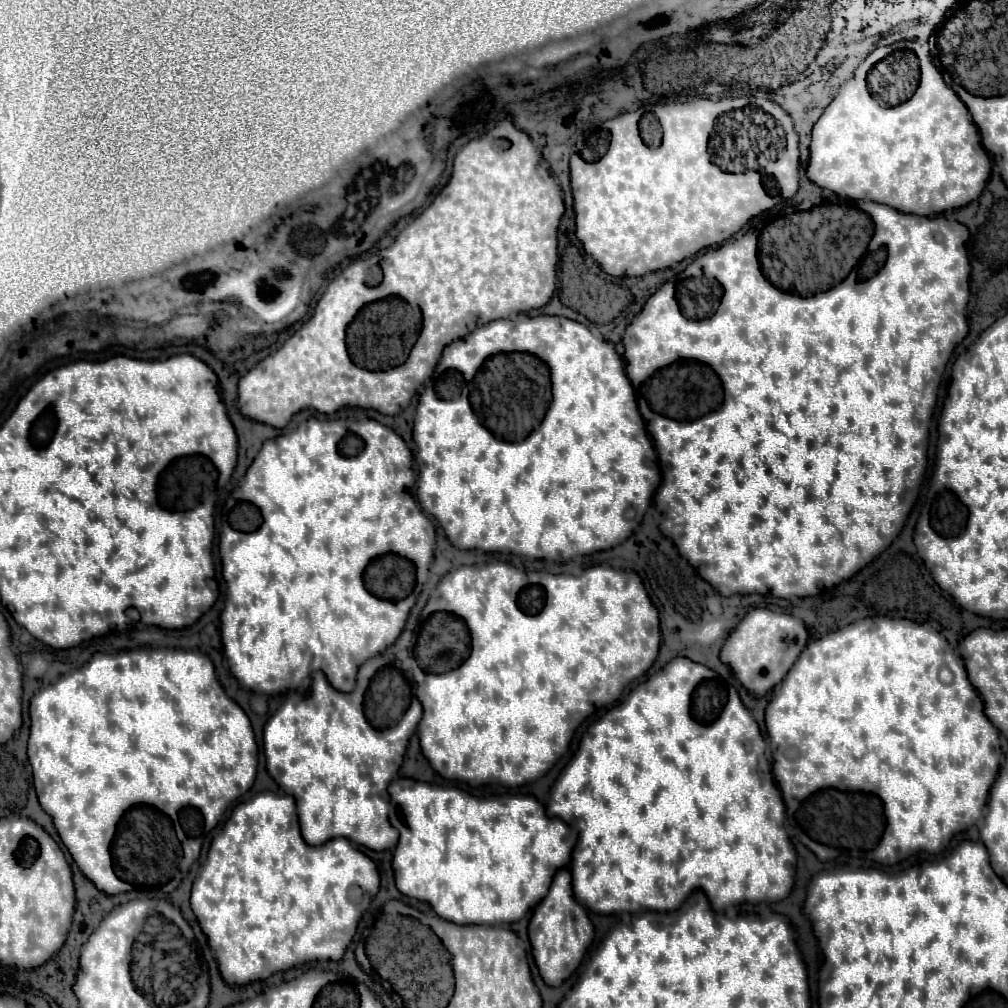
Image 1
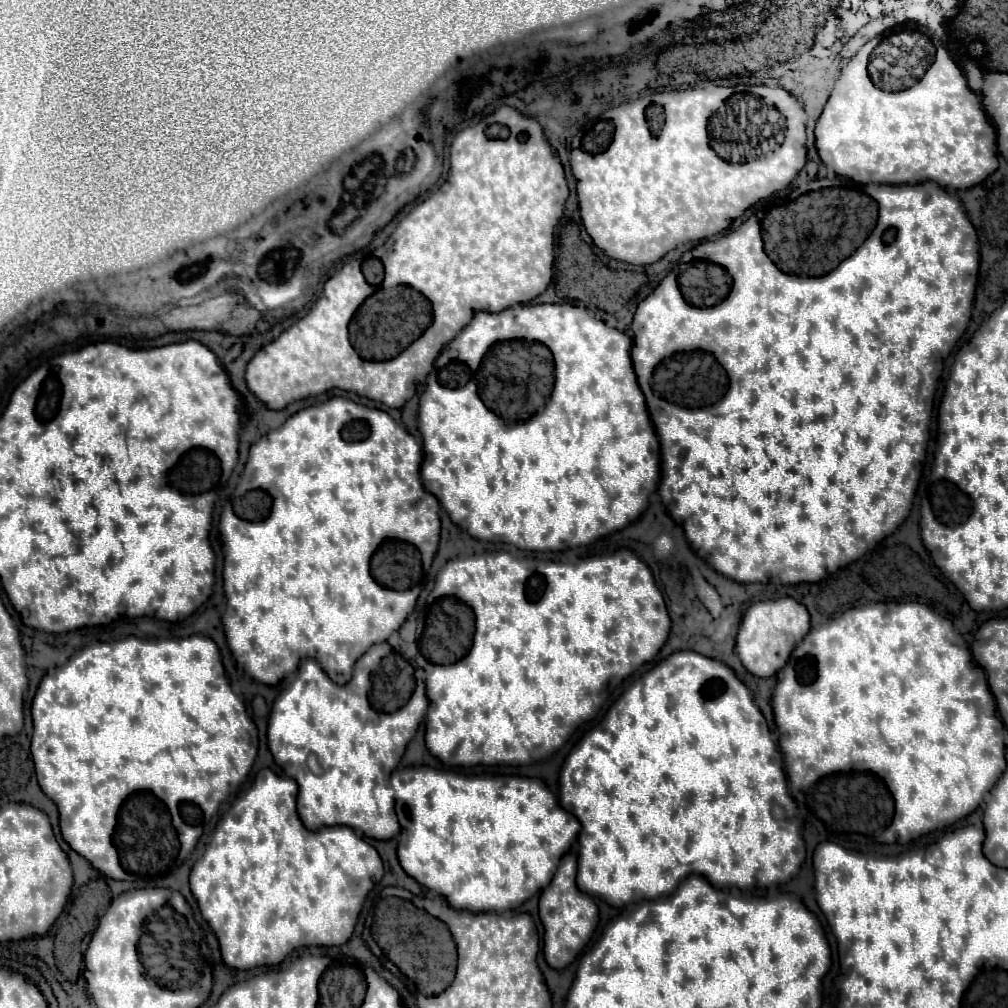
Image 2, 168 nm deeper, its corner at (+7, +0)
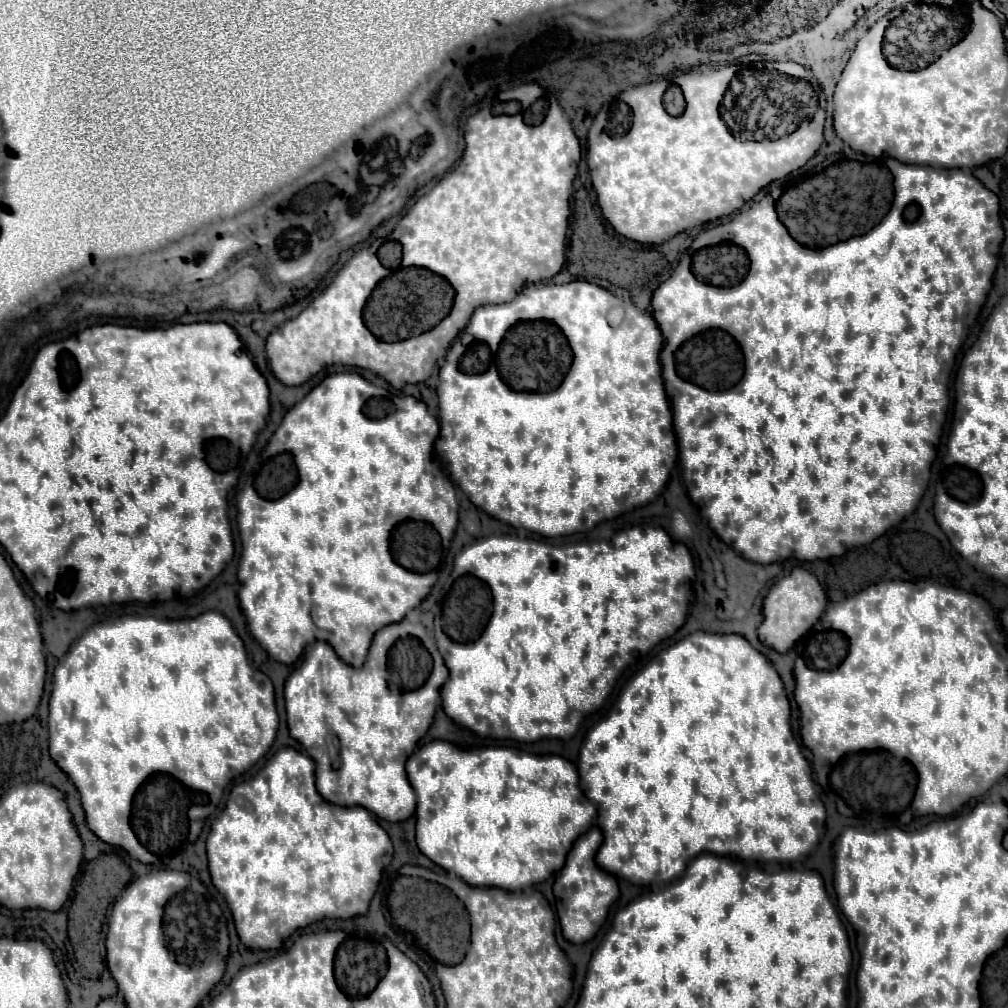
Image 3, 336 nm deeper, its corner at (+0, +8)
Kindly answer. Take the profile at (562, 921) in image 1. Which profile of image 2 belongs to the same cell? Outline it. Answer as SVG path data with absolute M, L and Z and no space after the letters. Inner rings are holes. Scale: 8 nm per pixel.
M567 853L563 857L553 881L541 893L541 899L539 899L539 917L545 927L543 955L545 955L545 961L555 969L567 967L573 959L583 953L582 951L599 921L599 907L597 907L595 899L591 895L579 891L579 887L575 883L575 875L577 875L577 853Z

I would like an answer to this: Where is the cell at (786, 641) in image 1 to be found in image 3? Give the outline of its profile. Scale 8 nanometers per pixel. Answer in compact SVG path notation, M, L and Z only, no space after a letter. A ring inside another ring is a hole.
M796 567L792 575L780 579L764 599L762 623L758 627L760 643L776 653L786 653L798 639L802 639L812 629L812 625L820 619L824 607L826 607L826 595L822 585L816 581L812 573Z

